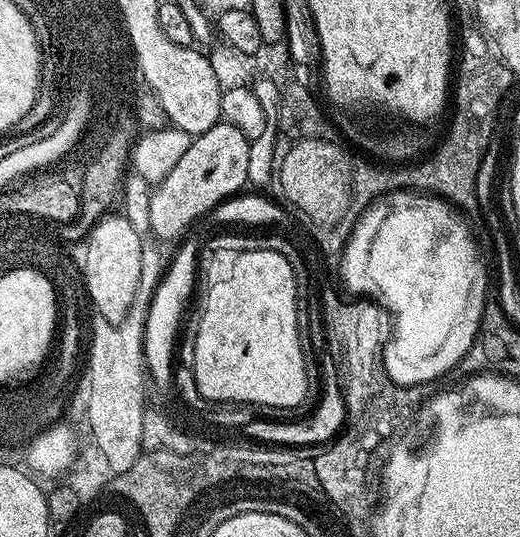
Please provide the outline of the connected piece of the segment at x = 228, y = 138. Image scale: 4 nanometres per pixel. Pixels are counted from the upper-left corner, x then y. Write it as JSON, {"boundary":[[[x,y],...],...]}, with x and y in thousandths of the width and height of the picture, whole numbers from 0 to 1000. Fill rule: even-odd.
{"boundary":[[[421,225],[406,240],[369,261],[360,285],[337,305],[337,315],[315,330],[313,337],[292,350],[288,367],[288,426],[296,439],[310,445],[333,445],[346,430],[356,430],[363,421],[381,413],[371,397],[363,397],[363,371],[394,371],[394,348],[433,348],[433,345],[462,345],[469,350],[479,341],[475,330],[475,285],[483,261],[452,233]]]}

